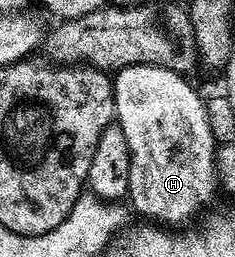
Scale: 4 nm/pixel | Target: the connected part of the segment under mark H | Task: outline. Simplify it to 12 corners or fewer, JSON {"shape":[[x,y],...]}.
{"shape":[[162,66],[113,78],[128,201],[173,224],[213,198],[206,99]]}

